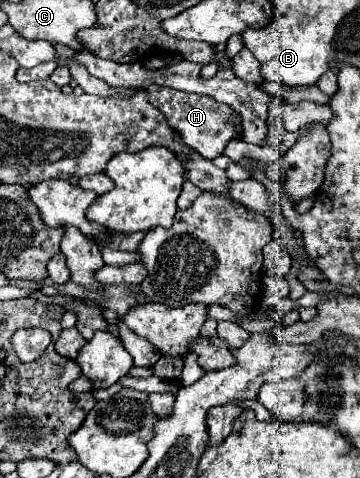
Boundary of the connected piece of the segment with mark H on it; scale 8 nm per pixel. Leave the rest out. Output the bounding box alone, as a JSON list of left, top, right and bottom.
[146,84,240,160]

